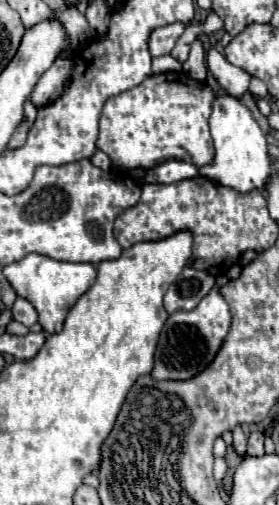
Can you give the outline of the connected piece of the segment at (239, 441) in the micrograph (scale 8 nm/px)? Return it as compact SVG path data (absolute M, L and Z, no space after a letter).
M236 427L232 433L234 433L234 451L236 451L242 459L246 459L246 457L248 457L248 453L246 453L246 437L244 437L242 429Z

